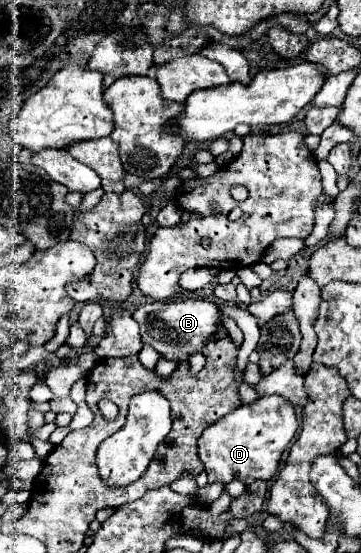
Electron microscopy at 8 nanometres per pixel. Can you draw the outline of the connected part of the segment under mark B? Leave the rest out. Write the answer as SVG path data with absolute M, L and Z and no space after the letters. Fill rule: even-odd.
M173 300L173 302L151 302L143 304L133 312L135 322L141 328L141 338L145 344L151 344L161 356L181 362L187 360L191 352L201 352L203 344L215 332L221 314L217 304L209 300Z

